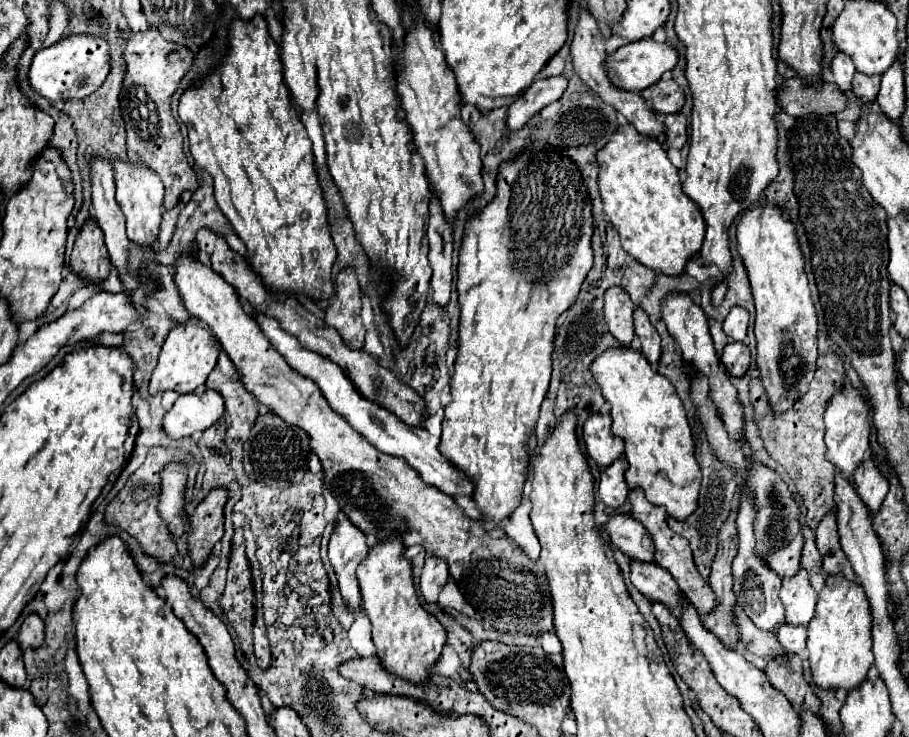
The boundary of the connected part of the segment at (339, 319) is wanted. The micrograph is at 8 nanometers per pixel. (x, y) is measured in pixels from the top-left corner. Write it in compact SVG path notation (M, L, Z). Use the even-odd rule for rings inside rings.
M348 266L336 276L336 300L326 310L326 322L340 332L350 348L360 350L364 346L366 328L360 318L360 284L356 268Z

